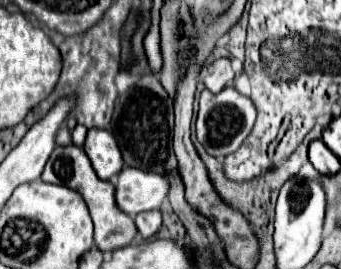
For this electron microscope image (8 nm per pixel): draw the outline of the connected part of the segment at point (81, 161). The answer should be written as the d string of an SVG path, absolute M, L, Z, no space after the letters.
M74 144L70 146L56 146L52 156L46 162L46 168L42 172L42 180L48 184L64 184L76 192L80 192L86 200L86 206L90 210L92 222L94 222L94 242L102 252L112 252L112 248L128 246L138 236L134 220L124 214L116 202L114 202L114 186L112 182L104 182L96 176L86 152Z

